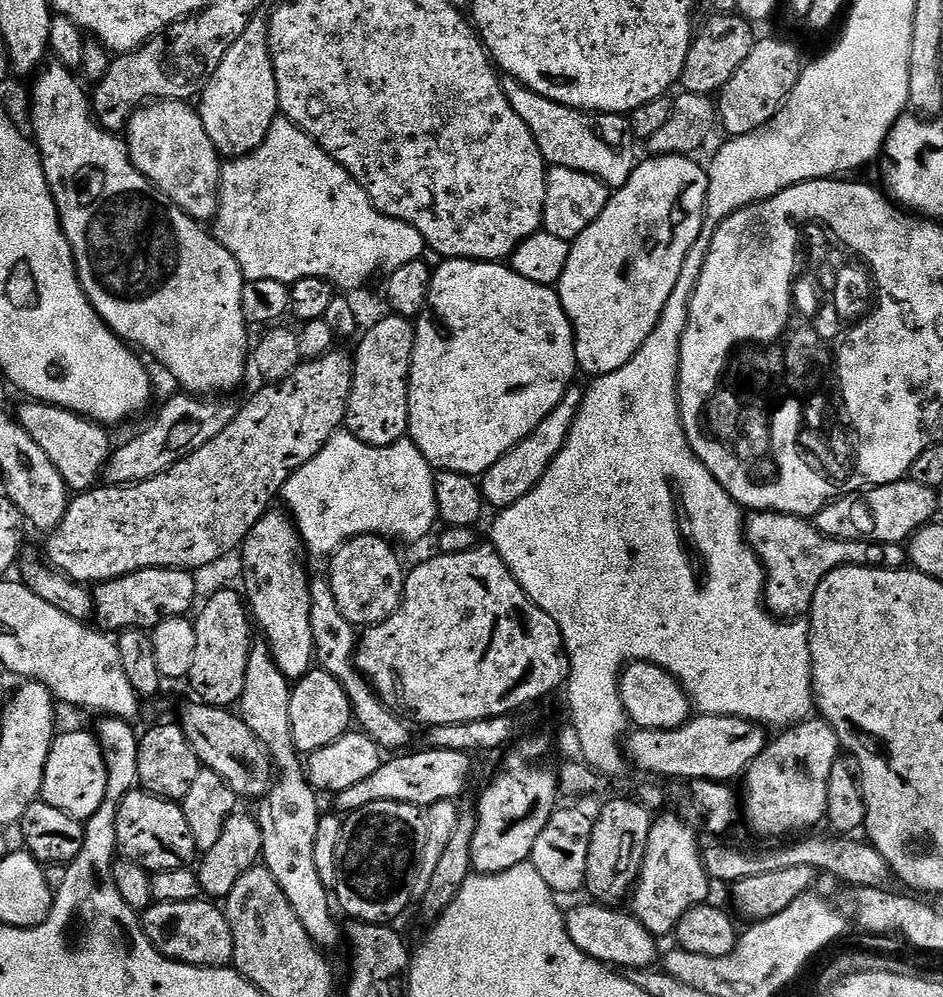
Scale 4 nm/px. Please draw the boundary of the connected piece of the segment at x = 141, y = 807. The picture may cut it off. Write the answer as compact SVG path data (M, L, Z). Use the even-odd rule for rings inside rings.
M143 790L130 791L126 798L122 798L116 811L116 847L123 859L134 861L138 866L147 868L149 873L191 865L198 856L190 826L186 826L183 807Z

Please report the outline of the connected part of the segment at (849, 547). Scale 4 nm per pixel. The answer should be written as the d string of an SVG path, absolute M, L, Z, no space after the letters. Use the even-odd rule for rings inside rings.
M752 512L744 522L744 536L755 550L764 568L764 603L773 616L791 622L811 613L814 590L836 568L849 564L872 566L879 562L886 568L906 564L904 544L870 544L863 540L832 540L816 528L815 523L781 512Z

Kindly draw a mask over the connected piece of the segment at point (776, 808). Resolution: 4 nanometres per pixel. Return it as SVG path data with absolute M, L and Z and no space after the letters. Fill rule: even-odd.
M805 718L798 724L791 725L781 731L777 740L773 739L765 748L763 754L743 773L744 796L742 792L742 816L748 819L748 824L760 836L792 836L795 832L804 832L816 823L823 821L828 814L828 783L830 770L838 763L842 749L838 734L822 718Z

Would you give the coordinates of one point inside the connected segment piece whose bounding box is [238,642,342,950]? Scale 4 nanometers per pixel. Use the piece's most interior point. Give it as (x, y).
(289, 814)

